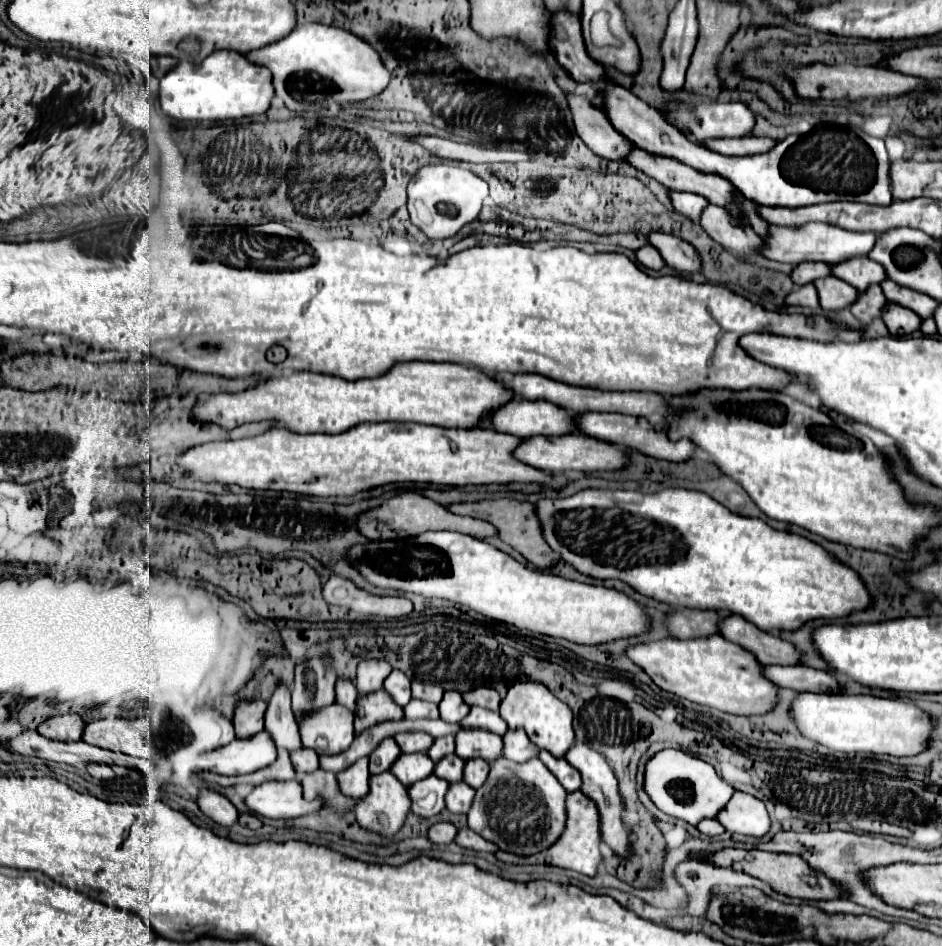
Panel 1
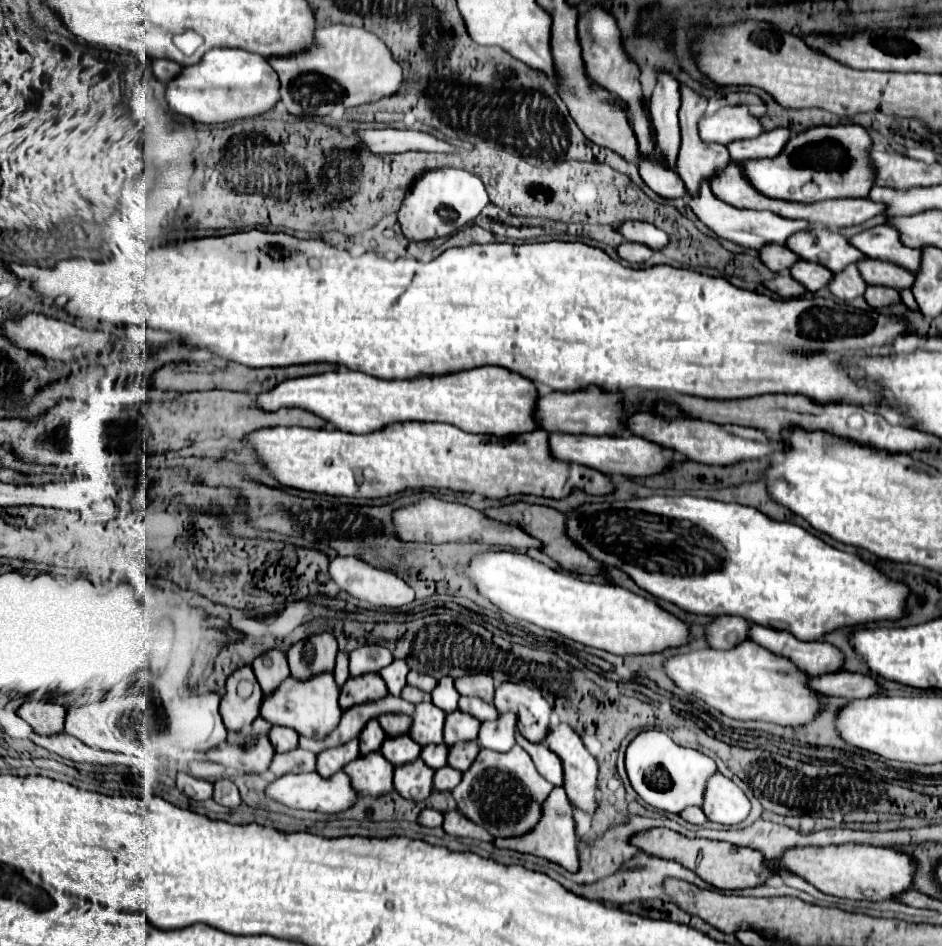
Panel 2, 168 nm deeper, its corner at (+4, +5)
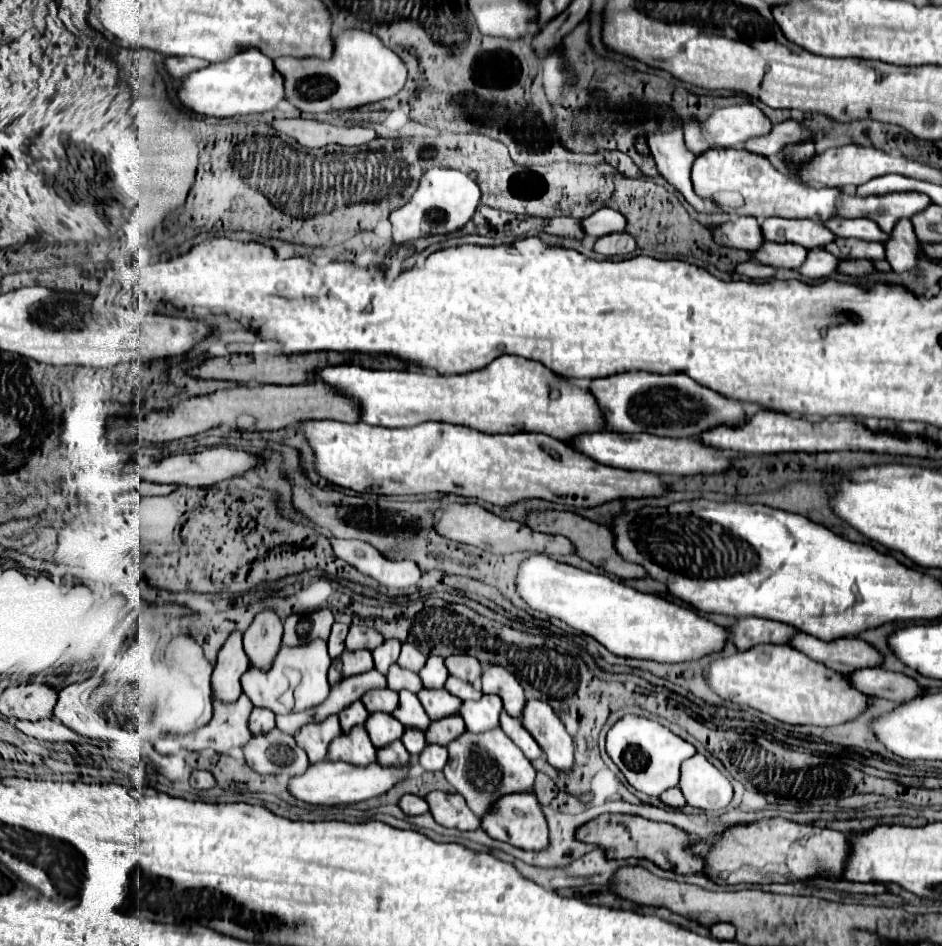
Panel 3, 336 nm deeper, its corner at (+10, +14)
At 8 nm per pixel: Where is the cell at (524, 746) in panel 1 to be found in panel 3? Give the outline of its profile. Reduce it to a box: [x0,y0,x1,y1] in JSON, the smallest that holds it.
[460,695,502,733]

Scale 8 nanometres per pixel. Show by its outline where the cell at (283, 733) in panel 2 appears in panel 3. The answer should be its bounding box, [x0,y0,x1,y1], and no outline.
[250,707,276,735]

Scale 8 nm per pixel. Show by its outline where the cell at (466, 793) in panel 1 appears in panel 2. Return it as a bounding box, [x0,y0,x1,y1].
[434,766,462,790]

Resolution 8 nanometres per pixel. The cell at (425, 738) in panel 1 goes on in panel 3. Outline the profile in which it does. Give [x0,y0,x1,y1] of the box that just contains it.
[362,689,398,713]

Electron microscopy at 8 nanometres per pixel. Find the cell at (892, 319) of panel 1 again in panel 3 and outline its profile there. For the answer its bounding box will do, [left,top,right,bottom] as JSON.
[838,261,876,277]

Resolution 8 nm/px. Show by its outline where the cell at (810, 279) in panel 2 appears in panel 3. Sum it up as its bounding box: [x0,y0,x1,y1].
[752,241,808,269]

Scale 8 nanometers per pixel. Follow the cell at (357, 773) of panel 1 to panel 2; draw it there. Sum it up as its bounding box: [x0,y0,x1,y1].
[316,740,360,778]

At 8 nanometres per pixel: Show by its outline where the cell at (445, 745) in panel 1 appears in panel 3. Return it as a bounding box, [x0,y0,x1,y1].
[392,689,430,731]

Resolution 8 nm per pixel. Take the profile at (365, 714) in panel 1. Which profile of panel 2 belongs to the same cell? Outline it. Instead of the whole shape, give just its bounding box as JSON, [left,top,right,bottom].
[340,674,386,710]

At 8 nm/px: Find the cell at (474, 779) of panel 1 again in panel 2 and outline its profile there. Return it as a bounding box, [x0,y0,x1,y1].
[448,740,480,770]

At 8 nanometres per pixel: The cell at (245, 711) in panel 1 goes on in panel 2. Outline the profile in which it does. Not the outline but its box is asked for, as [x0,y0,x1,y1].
[220,666,262,732]

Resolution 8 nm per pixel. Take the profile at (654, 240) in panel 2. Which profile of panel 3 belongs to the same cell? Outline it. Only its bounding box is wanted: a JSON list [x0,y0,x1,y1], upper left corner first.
[582,207,628,237]

